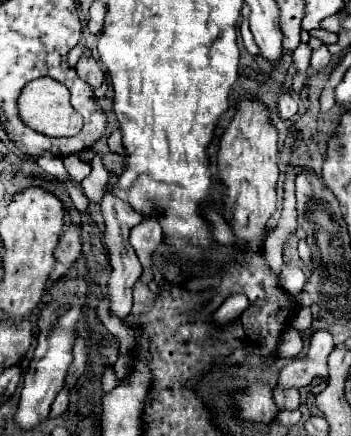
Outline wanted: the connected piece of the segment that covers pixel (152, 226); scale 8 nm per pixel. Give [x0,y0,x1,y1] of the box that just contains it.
[131,218,163,284]

